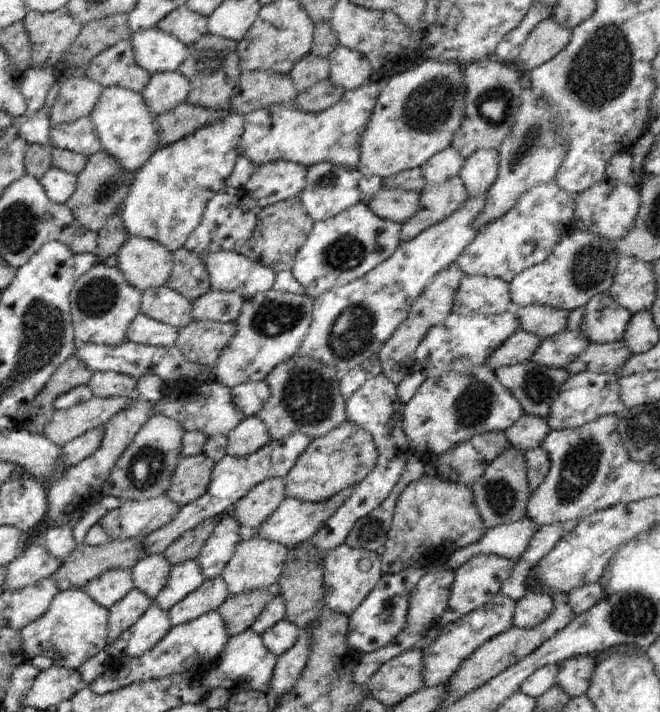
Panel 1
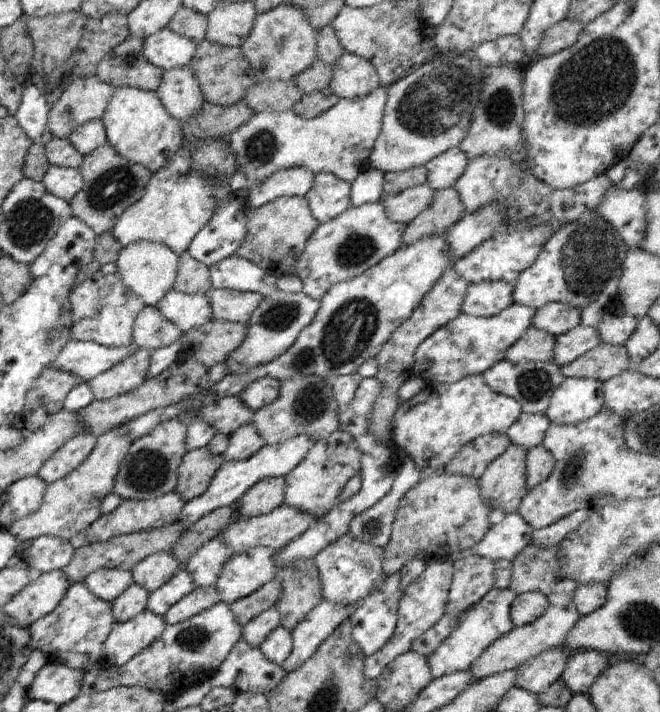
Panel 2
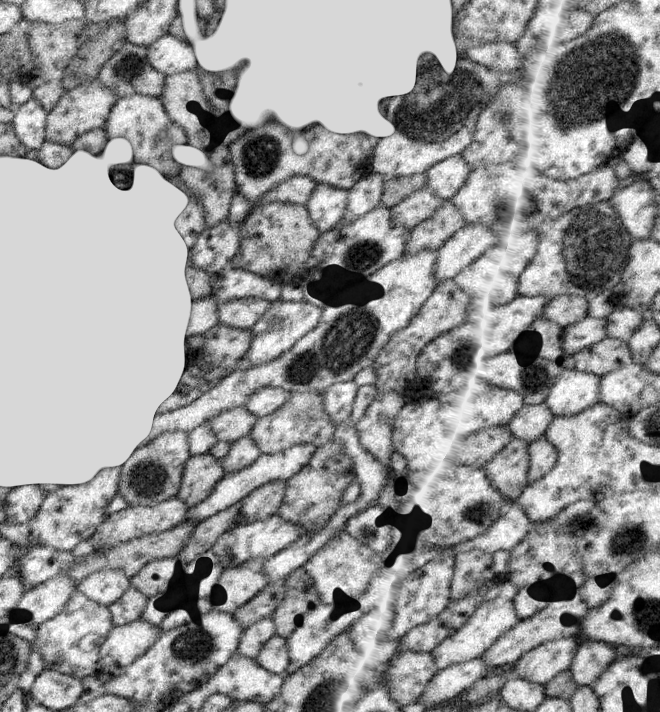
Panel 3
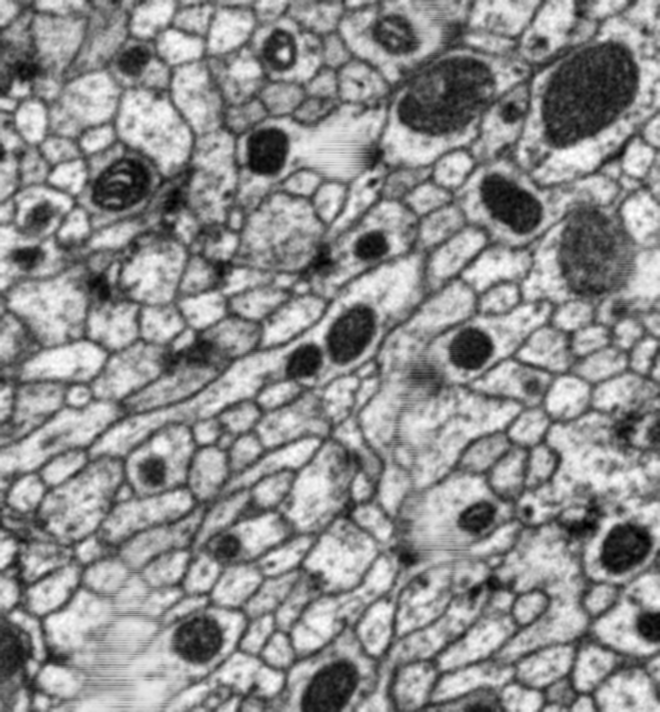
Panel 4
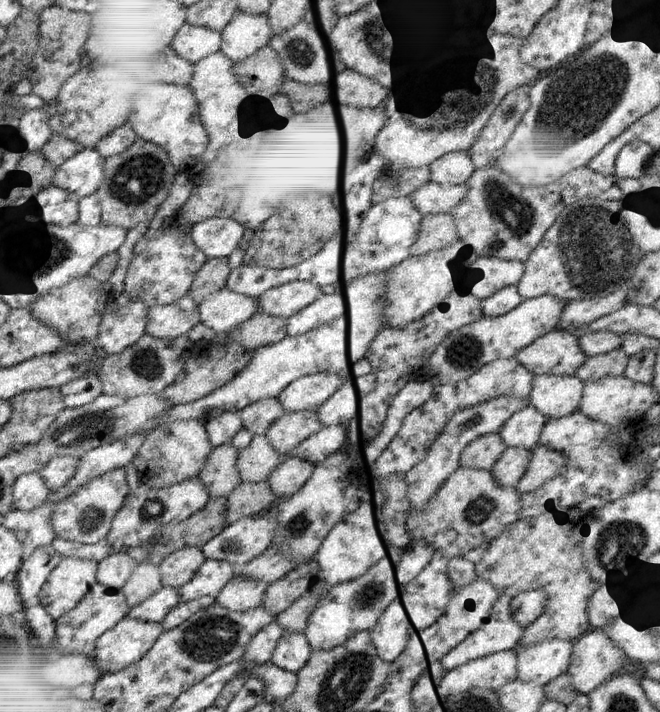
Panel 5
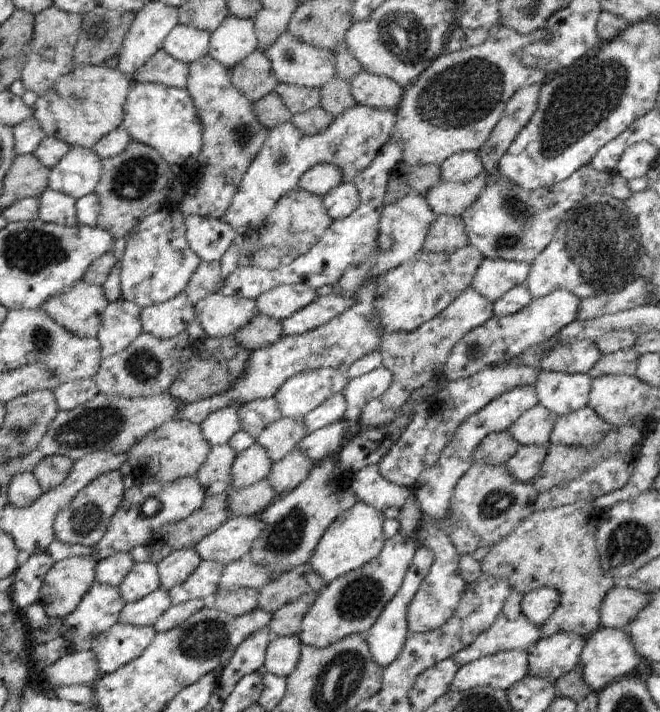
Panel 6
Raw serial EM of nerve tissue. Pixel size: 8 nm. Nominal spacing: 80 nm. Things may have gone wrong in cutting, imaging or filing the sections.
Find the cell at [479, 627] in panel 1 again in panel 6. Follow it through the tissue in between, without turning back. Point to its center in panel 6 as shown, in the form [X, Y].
[513, 631]

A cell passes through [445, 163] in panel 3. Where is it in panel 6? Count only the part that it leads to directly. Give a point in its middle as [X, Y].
[462, 167]

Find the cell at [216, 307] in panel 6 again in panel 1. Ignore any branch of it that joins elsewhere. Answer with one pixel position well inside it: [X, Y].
[163, 304]

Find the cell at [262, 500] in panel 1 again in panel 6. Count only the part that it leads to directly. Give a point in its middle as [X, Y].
[286, 475]

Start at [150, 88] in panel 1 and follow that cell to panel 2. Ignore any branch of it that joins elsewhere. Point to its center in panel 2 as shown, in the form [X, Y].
[180, 94]

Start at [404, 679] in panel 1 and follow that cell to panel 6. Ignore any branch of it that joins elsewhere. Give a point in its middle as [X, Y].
[435, 681]

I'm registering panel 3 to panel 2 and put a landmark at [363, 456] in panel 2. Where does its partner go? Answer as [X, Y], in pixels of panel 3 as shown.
[361, 463]

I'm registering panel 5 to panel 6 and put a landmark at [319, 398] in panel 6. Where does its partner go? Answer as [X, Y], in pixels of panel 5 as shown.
[329, 396]

